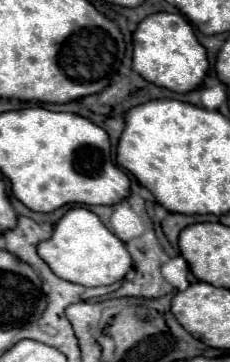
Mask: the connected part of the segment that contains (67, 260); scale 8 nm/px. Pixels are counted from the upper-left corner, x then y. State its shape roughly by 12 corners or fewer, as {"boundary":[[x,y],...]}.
{"boundary":[[69,209],[37,245],[57,277],[111,285],[125,243],[93,211]]}

